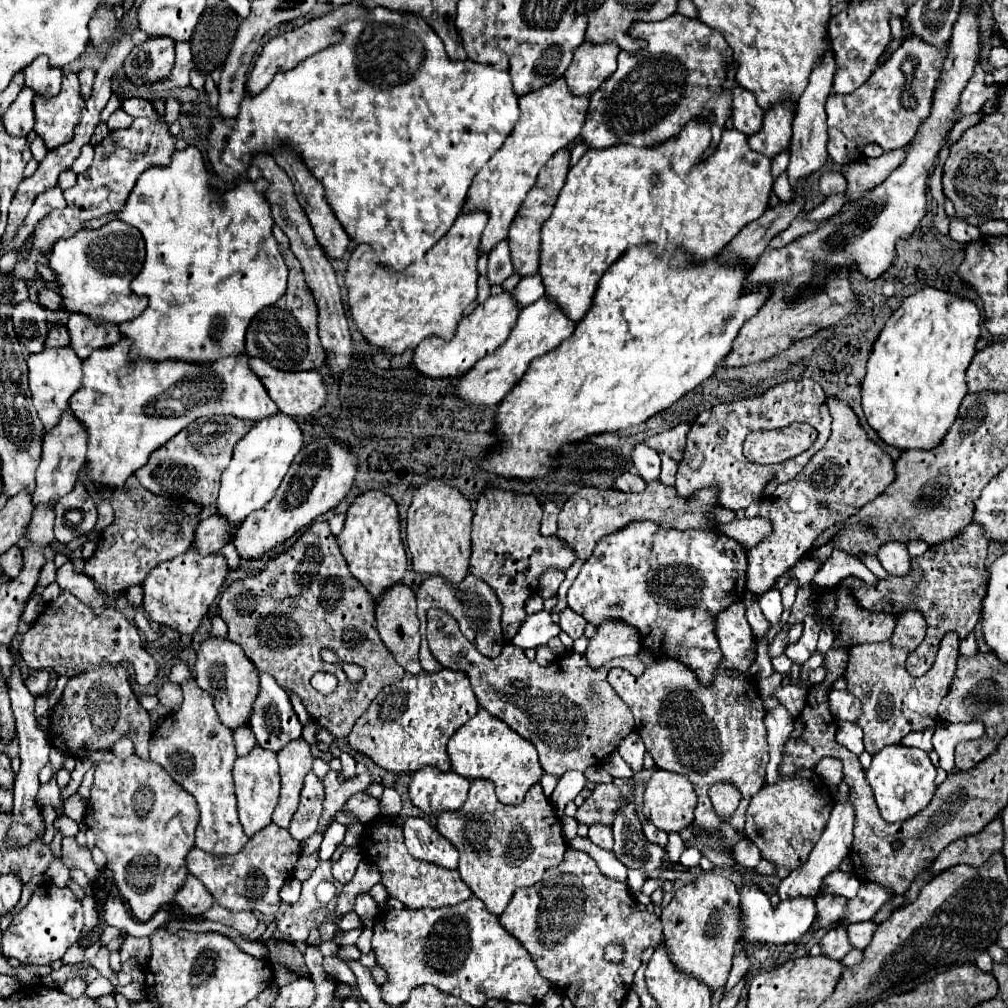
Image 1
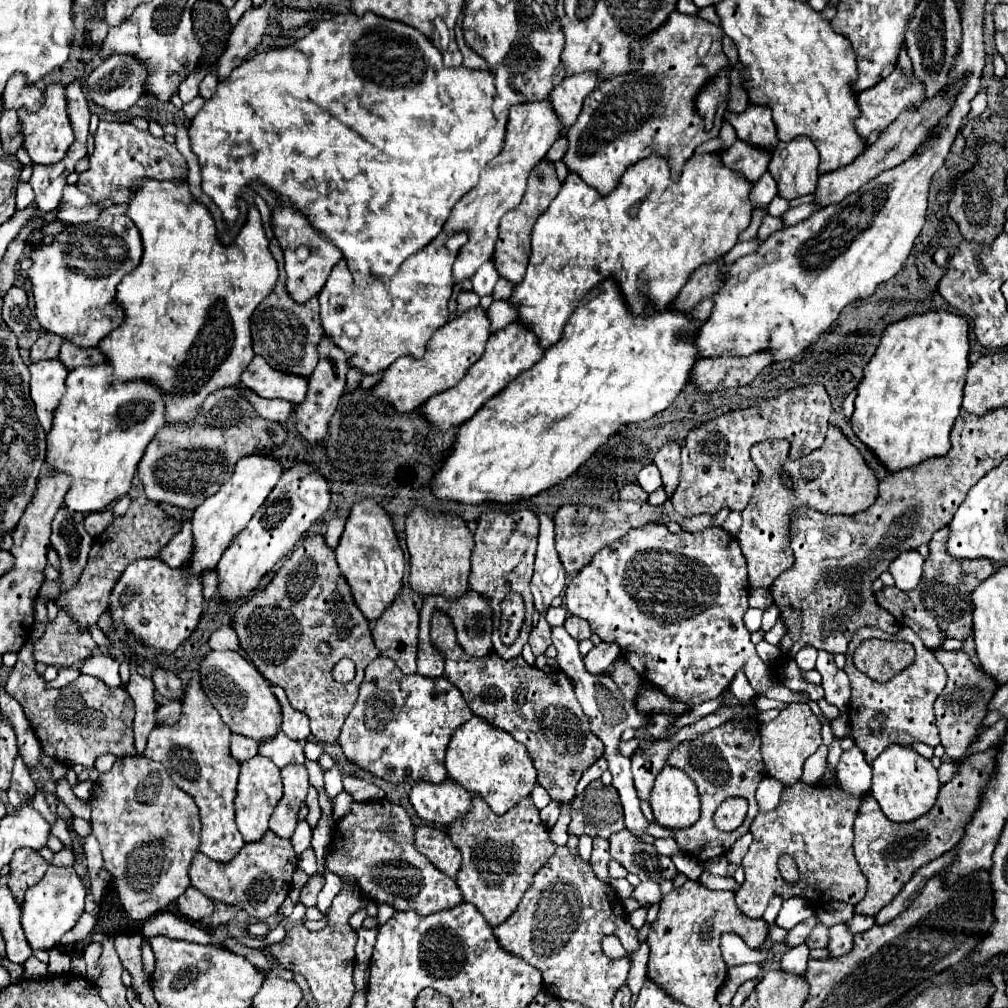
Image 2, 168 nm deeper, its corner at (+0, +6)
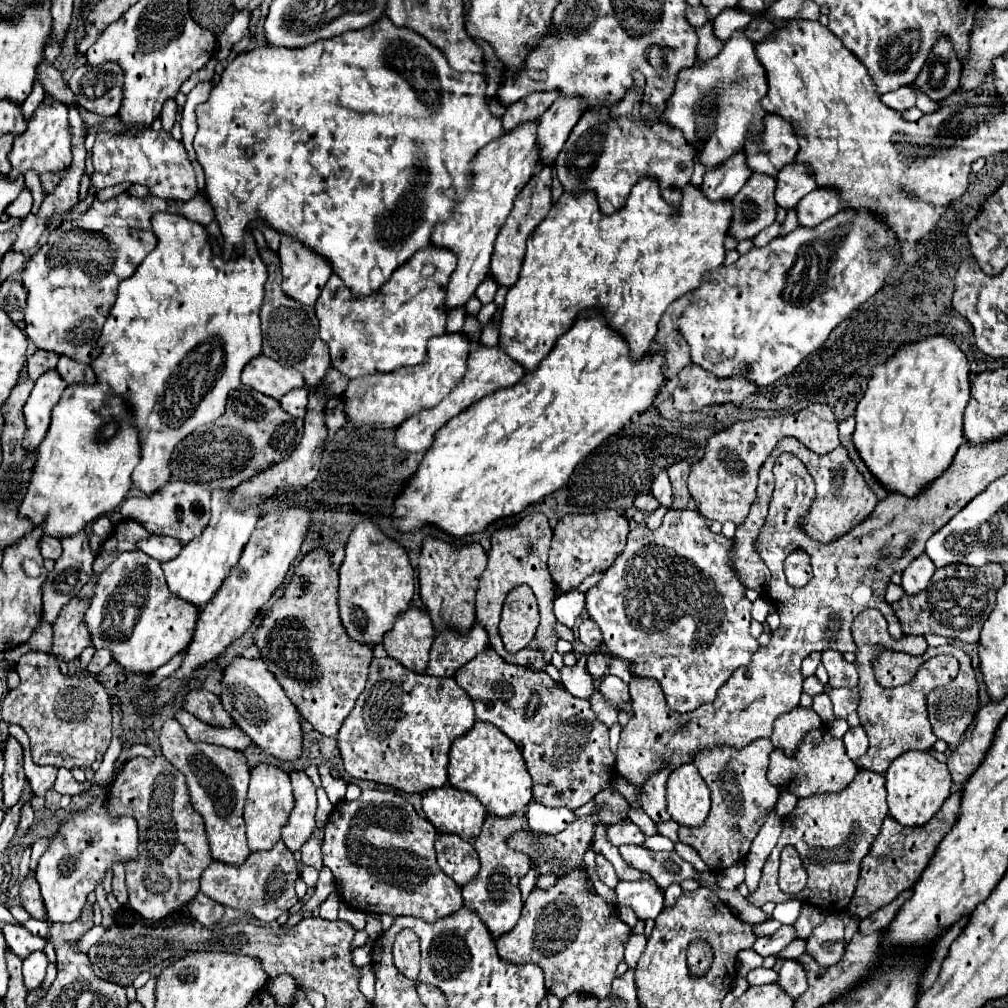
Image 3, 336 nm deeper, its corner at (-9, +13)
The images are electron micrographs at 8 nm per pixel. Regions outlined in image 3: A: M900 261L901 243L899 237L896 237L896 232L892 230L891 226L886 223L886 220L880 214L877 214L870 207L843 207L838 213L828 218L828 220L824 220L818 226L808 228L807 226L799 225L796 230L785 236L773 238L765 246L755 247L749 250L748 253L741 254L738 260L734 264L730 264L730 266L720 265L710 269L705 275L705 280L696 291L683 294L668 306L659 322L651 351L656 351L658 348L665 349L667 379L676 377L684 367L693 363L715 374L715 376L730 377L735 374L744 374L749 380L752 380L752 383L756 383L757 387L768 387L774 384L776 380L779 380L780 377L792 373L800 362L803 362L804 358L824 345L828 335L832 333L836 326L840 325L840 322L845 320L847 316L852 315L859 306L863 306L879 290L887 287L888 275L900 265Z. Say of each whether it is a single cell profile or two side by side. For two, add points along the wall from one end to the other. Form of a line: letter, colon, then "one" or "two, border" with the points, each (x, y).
A: two, border (694, 291), (690, 296), (688, 305), (676, 321), (676, 328), (689, 346), (691, 362)

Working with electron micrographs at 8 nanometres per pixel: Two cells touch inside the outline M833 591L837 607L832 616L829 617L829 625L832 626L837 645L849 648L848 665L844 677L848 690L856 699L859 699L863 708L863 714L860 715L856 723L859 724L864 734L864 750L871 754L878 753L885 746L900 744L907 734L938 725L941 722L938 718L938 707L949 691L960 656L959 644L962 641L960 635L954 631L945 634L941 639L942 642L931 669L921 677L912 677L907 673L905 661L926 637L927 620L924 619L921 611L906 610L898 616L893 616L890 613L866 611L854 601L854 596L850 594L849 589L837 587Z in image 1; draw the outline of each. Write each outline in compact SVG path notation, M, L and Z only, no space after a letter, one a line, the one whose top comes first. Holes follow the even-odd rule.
M837 587L836 610L829 617L837 645L851 648L860 643L883 642L891 638L895 630L896 616L890 613L871 612L859 607L849 589Z
M906 610L896 616L891 638L883 642L860 643L849 648L844 677L848 690L861 702L863 714L856 723L864 734L864 750L871 754L878 753L885 746L900 744L907 734L941 722L938 707L946 697L955 675L962 638L954 631L945 634L931 669L921 677L912 677L907 673L905 661L922 644L926 632L927 620L921 611Z

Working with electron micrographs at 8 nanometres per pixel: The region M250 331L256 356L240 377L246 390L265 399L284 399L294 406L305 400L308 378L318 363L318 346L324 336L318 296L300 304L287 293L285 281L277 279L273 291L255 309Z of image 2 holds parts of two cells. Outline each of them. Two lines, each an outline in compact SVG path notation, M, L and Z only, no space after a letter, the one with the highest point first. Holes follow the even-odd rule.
M277 279L273 291L253 313L250 321L252 349L273 369L289 375L309 378L318 363L318 346L324 336L319 315L318 296L305 304L293 301L286 291L285 281Z
M260 355L253 357L240 380L246 390L259 397L284 399L294 406L305 400L308 390L308 378L276 371Z

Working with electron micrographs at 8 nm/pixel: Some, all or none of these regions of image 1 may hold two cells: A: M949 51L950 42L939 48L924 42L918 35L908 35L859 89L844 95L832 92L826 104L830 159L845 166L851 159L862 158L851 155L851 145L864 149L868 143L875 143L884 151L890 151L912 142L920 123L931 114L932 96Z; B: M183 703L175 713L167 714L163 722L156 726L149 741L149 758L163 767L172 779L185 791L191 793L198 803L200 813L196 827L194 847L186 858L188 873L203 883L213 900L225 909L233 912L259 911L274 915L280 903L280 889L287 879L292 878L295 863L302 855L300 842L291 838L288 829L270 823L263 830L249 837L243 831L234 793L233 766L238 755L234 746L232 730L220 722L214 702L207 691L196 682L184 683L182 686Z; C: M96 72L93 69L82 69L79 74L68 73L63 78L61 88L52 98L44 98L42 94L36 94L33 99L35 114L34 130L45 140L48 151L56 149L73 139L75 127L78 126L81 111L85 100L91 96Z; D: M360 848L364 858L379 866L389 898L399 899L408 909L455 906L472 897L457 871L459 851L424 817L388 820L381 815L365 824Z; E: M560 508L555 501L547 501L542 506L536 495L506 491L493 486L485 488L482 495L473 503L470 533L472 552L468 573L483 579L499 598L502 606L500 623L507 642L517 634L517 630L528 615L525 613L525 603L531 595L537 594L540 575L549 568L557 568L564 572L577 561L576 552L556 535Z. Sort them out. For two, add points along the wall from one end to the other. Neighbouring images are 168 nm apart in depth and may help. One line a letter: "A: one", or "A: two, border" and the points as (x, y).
A: one
B: two, border (250, 837), (237, 852), (228, 855), (219, 856), (207, 852), (198, 846), (194, 847)
C: two, border (78, 74), (80, 93), (86, 99)
D: two, border (401, 821), (404, 845), (412, 856), (447, 868), (455, 868)
E: two, border (543, 506), (539, 531), (545, 535), (555, 534)

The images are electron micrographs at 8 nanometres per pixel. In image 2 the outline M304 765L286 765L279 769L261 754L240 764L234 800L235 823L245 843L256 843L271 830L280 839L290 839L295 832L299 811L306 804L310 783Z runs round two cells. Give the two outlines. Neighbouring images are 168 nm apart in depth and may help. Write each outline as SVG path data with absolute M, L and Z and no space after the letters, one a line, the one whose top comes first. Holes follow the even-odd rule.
M257 754L240 764L234 812L235 823L246 844L256 843L269 831L271 814L273 814L275 806L279 804L282 793L283 785L280 769L270 759Z
M286 765L280 769L283 793L271 814L269 830L280 839L290 839L295 832L299 811L306 804L310 783L304 765Z

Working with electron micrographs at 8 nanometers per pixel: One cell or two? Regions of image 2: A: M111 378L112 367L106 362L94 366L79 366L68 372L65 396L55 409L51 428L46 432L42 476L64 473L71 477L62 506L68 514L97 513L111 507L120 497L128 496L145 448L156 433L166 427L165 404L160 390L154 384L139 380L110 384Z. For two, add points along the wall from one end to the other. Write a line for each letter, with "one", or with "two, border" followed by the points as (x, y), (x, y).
A: one

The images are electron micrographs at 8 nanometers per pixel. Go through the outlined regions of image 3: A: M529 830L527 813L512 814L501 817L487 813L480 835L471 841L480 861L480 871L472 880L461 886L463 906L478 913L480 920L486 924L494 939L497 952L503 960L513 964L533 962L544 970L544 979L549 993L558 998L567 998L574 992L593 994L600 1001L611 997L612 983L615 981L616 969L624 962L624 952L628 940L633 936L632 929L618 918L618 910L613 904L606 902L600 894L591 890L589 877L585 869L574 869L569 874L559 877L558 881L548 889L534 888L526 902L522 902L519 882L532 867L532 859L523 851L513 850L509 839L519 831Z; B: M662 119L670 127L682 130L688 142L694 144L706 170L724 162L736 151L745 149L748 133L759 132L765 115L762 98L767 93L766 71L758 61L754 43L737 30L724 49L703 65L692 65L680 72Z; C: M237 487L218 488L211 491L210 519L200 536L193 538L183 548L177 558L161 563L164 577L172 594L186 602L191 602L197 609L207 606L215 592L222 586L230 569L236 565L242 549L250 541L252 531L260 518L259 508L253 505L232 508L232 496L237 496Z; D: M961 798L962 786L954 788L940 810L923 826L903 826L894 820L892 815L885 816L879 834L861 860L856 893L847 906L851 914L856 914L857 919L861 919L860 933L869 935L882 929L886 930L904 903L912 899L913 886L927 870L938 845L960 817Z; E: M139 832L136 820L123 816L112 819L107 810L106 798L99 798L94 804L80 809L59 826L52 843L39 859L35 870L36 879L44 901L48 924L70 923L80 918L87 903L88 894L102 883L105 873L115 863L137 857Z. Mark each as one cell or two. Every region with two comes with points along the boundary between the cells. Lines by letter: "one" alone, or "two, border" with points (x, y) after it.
A: two, border (524, 902), (515, 924), (496, 939)
B: one
C: one
D: two, border (912, 887), (901, 892), (888, 903), (861, 919)
E: one

